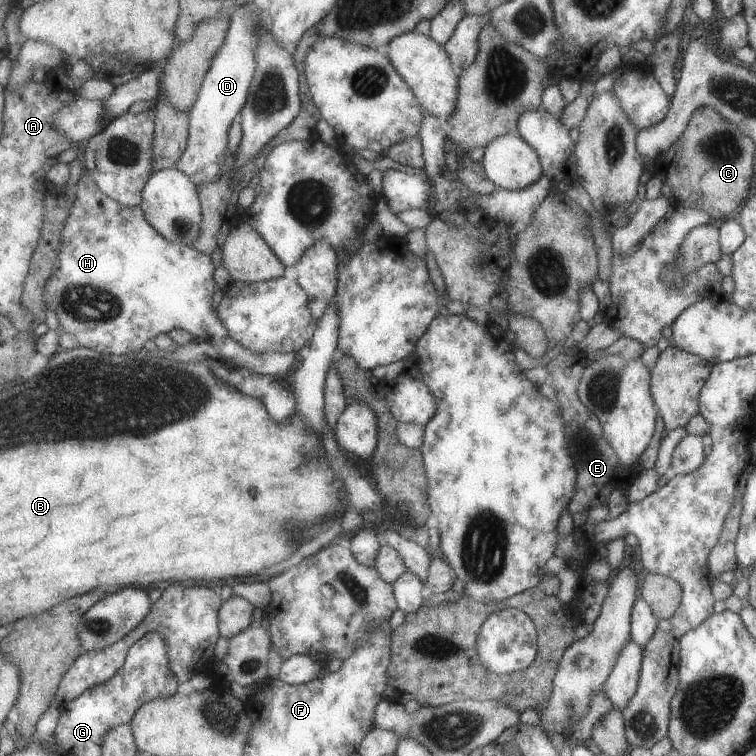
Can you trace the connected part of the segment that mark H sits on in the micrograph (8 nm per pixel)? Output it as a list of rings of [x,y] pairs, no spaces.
[[[82,174],[78,183],[76,190],[76,199],[71,209],[71,214],[67,219],[63,234],[62,234],[62,245],[60,248],[60,258],[58,267],[54,272],[54,275],[49,279],[46,284],[46,306],[51,308],[56,313],[58,320],[61,324],[61,328],[74,336],[74,338],[79,342],[79,346],[87,347],[96,351],[101,352],[101,354],[109,355],[111,354],[133,354],[141,353],[143,346],[147,344],[147,340],[154,340],[163,333],[170,333],[175,329],[183,329],[189,331],[195,339],[201,342],[209,342],[213,346],[216,346],[222,355],[230,362],[230,365],[236,367],[243,367],[252,370],[254,373],[267,376],[285,376],[297,372],[304,362],[305,355],[302,358],[298,355],[298,351],[294,353],[258,353],[249,350],[246,346],[243,346],[240,342],[237,342],[229,332],[229,329],[225,326],[225,323],[221,320],[218,312],[215,312],[213,308],[213,294],[215,290],[219,288],[214,274],[216,273],[216,263],[208,254],[197,250],[194,246],[174,243],[164,235],[160,233],[146,217],[143,207],[128,207],[123,206],[120,202],[113,200],[111,196],[105,194],[104,190],[101,190],[97,183],[89,178],[87,175]]]

